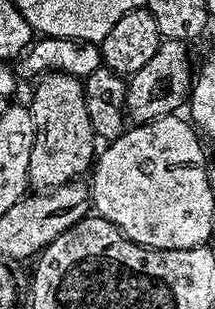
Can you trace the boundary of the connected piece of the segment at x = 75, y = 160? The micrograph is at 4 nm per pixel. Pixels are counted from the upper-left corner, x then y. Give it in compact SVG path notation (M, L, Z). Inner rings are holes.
M45 73L34 85L29 109L35 135L33 152L29 152L27 181L36 191L42 192L76 181L85 170L90 171L97 154L97 139L93 124L89 124L89 108L85 108L80 79L69 74Z

